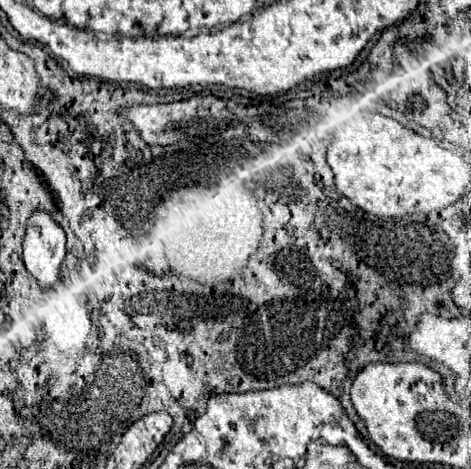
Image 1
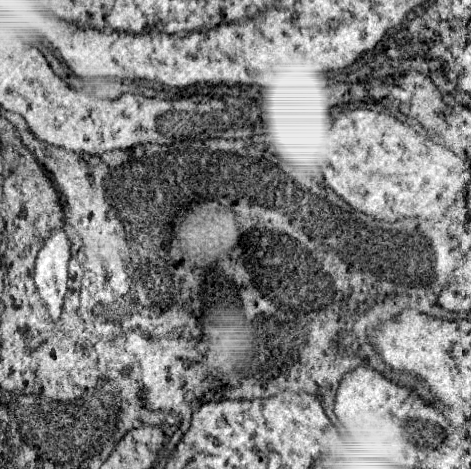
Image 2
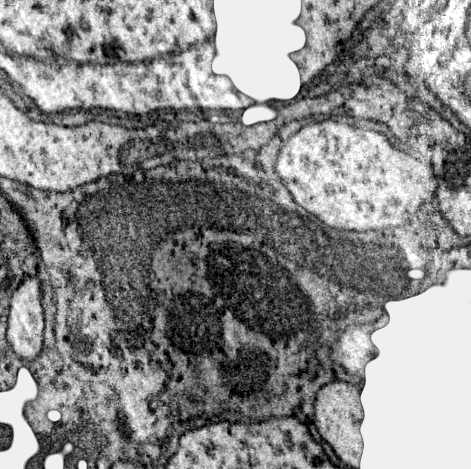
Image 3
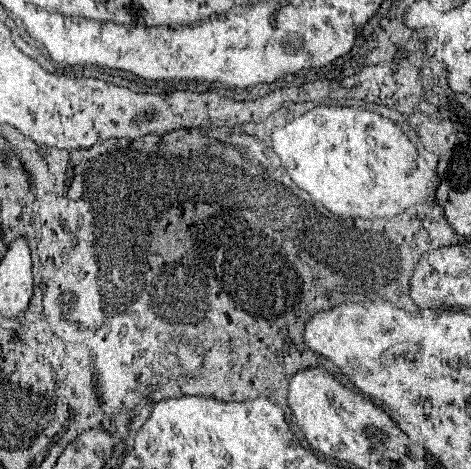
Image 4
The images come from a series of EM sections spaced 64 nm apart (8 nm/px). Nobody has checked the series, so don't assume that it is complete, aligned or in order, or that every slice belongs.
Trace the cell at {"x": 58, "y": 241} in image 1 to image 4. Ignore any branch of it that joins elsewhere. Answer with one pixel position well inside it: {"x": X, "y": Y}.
{"x": 14, "y": 284}

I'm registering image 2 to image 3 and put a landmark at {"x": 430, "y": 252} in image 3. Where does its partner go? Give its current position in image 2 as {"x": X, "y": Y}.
{"x": 458, "y": 244}

